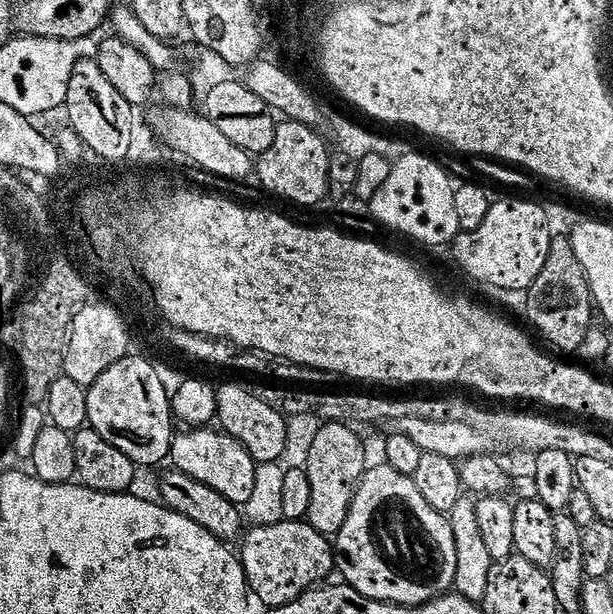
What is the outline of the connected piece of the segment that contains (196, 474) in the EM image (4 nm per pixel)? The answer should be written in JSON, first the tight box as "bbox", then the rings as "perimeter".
{"bbox":[172,428,257,508],"perimeter":[[[216,428],[195,429],[188,436],[173,437],[172,455],[173,467],[200,481],[218,494],[230,501],[236,507],[243,508],[250,502],[254,494],[257,463],[244,446],[233,436]]]}

